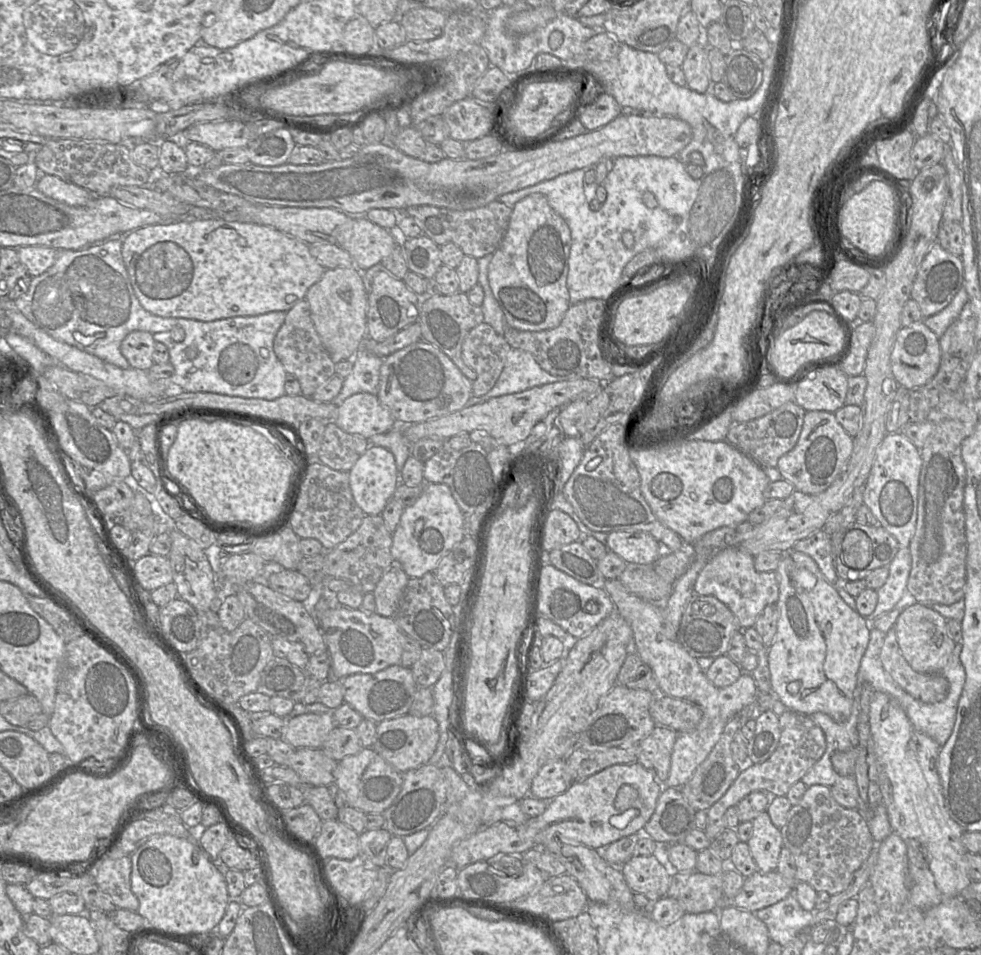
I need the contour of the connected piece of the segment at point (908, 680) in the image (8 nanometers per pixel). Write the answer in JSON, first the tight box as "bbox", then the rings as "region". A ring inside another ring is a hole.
{"bbox":[880,627,949,704],"region":[[[894,627],[884,639],[880,658],[892,679],[913,698],[928,704],[943,701],[949,693],[949,682],[941,673],[919,673],[903,657]]]}

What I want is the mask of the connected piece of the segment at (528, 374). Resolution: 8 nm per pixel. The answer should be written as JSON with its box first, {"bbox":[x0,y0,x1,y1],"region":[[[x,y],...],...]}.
{"bbox":[465,348,581,407],"region":[[[511,348],[504,368],[493,388],[485,395],[471,396],[465,407],[483,403],[491,398],[525,391],[549,383],[581,377],[554,376],[544,371],[529,352]]]}

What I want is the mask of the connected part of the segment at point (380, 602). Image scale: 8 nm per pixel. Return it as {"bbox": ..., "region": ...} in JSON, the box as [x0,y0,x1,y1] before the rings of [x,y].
{"bbox":[373,559,409,618],"region":[[[393,559],[373,591],[378,615],[394,618],[409,579],[400,563]]]}

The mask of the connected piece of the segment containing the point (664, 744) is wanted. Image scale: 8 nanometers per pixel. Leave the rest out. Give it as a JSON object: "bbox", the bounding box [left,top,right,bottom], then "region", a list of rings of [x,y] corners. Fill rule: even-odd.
{"bbox":[637,726,677,783],"region":[[[655,726],[653,731],[640,742],[637,762],[651,771],[660,783],[669,776],[671,755],[677,732],[665,726]]]}

